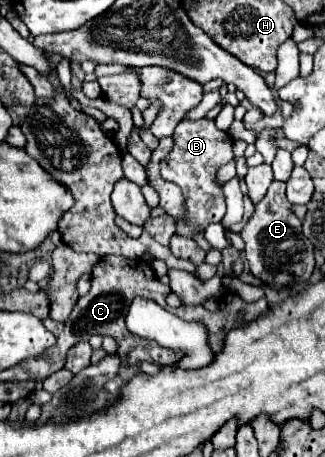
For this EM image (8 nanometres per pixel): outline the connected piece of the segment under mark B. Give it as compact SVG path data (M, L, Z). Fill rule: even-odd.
M183 120L175 128L175 146L161 160L161 178L181 188L185 196L187 214L185 220L177 220L177 234L193 238L197 230L207 228L213 222L221 222L225 216L225 196L221 186L215 182L215 172L233 160L233 140L227 132L217 130L213 120Z

